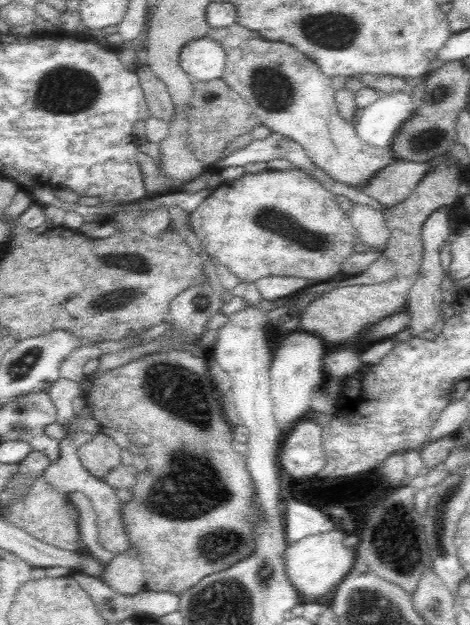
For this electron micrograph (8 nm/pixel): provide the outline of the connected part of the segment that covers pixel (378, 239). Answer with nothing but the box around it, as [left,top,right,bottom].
[349,204,390,253]

